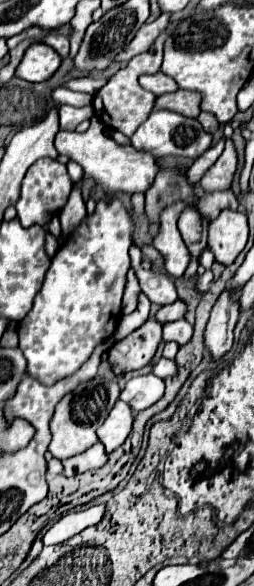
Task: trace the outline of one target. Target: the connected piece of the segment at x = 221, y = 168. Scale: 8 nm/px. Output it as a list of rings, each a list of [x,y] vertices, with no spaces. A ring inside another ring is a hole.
[[[227,140],[227,146],[223,150],[223,154],[219,156],[219,160],[207,170],[207,174],[201,178],[201,188],[205,192],[213,192],[213,190],[229,190],[233,174],[237,170],[237,154],[233,148],[233,142]]]

